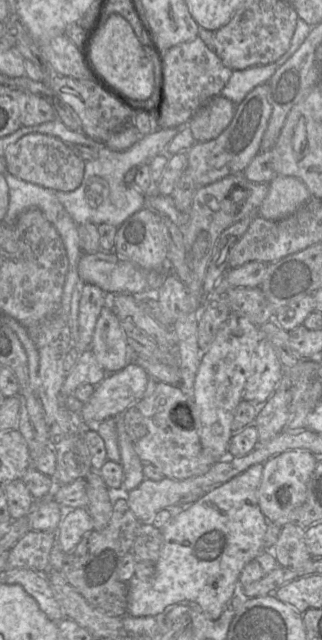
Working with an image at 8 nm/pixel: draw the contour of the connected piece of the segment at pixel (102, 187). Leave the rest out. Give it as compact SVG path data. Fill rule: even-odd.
M183 127L154 129L150 134L141 136L129 149L118 152L100 145L98 157L85 163L85 173L81 185L72 192L54 191L56 197L77 223L95 225L110 224L119 227L126 219L146 207L146 195L135 182L127 185L125 174L133 167L140 167L161 153L165 153L168 144Z

